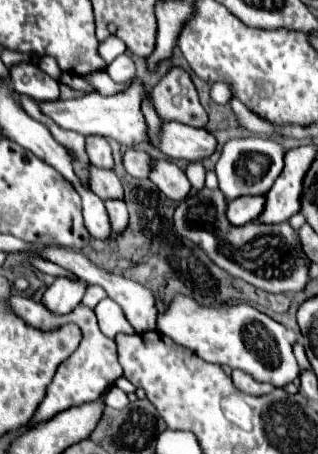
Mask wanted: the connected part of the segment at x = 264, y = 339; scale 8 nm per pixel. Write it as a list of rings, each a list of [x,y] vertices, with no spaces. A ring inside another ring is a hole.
[[[176,296],[168,310],[158,316],[158,330],[170,336],[174,342],[190,348],[202,360],[240,368],[252,374],[258,382],[286,386],[300,374],[286,328],[250,304],[202,308],[200,304],[194,304],[194,300],[188,300],[188,296]]]

